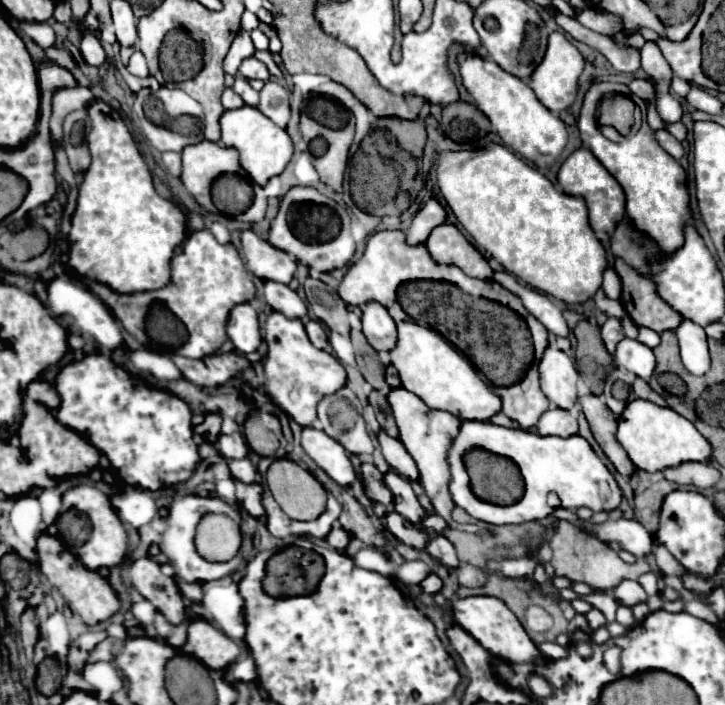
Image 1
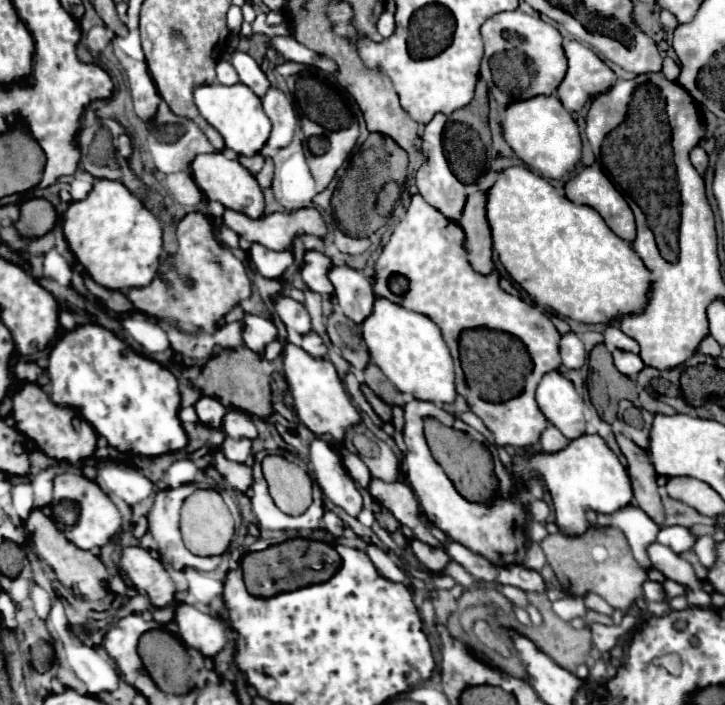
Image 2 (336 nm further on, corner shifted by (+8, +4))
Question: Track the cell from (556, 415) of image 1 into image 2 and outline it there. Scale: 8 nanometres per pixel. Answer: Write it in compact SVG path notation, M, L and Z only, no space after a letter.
M548 425L540 435L540 445L546 453L556 453L568 445L568 439L554 425Z

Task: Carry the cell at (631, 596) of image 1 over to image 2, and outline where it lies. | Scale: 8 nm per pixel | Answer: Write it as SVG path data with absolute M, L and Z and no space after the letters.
M646 581L642 585L642 597L646 603L650 601L664 601L664 589L662 589L662 583L656 583L656 581Z

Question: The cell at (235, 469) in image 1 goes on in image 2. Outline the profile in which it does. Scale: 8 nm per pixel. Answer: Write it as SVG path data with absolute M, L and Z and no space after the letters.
M226 437L226 441L222 443L220 451L230 459L230 461L236 461L236 463L246 463L246 459L250 457L250 447L252 447L252 441L250 439L230 439Z

